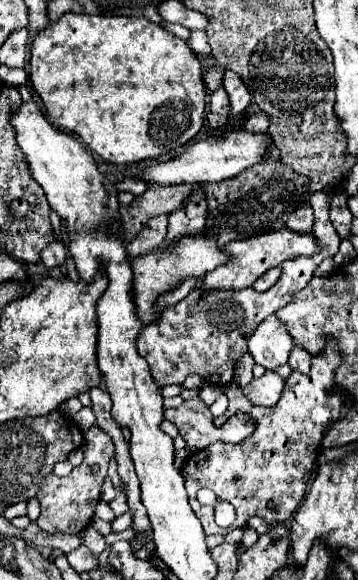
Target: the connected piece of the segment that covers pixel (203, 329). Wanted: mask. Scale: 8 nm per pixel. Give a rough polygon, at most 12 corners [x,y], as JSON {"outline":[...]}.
{"outline":[[327,191],[309,197],[319,253],[281,265],[257,293],[203,283],[143,327],[159,387],[197,373],[231,383],[257,325],[337,253]]}

